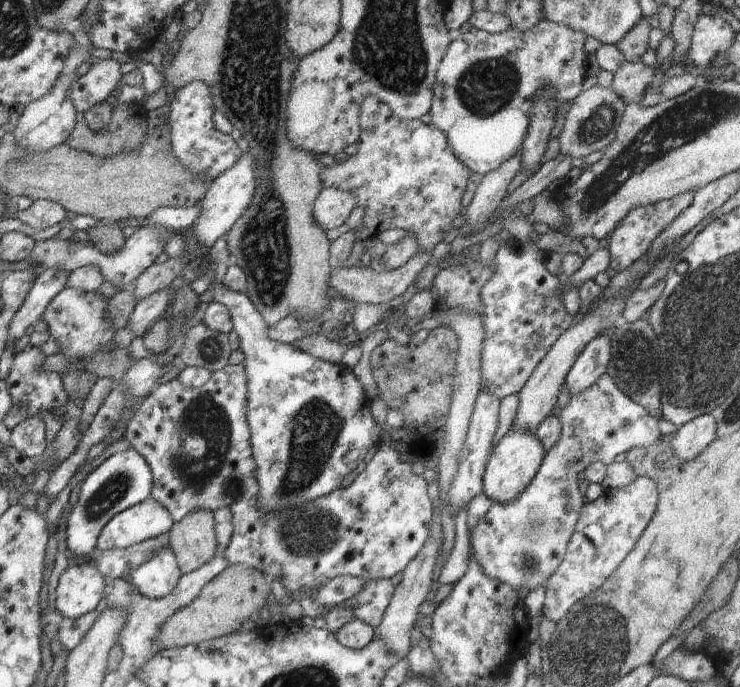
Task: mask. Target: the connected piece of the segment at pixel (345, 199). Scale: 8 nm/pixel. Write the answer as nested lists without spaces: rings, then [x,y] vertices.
[[[322,189],[313,204],[313,218],[325,231],[338,228],[346,222],[357,200],[348,189]]]

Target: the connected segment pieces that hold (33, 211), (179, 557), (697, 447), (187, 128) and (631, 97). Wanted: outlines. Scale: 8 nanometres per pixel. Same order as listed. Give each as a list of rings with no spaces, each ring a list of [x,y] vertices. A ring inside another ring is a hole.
[[[36,199],[29,208],[17,211],[14,216],[20,218],[20,222],[34,230],[44,230],[58,222],[63,222],[67,214],[67,210],[61,204]]]
[[[202,509],[190,513],[175,522],[168,534],[169,546],[182,575],[208,564],[219,552],[212,511]]]
[[[710,413],[697,416],[678,427],[676,436],[669,444],[673,453],[683,461],[693,461],[716,439],[716,423]]]
[[[192,81],[176,90],[169,106],[170,138],[174,154],[189,171],[212,180],[228,170],[243,153],[231,135],[216,130],[212,120],[215,111],[209,86],[202,81]]]
[[[625,60],[613,73],[611,89],[625,102],[626,106],[640,105],[655,73],[654,67],[647,67],[641,62],[629,63]]]

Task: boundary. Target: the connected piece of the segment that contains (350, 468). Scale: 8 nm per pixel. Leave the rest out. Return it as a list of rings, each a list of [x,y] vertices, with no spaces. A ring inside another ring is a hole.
[[[212,283],[208,289],[212,290],[213,301],[218,301],[229,310],[233,330],[238,334],[245,354],[248,391],[246,418],[251,430],[251,447],[261,490],[259,511],[280,512],[296,504],[329,495],[342,487],[342,480],[354,472],[368,450],[380,442],[381,427],[370,415],[371,400],[366,398],[361,383],[342,362],[336,364],[323,361],[291,344],[271,339],[269,326],[245,292],[234,292],[221,284],[212,286]]]

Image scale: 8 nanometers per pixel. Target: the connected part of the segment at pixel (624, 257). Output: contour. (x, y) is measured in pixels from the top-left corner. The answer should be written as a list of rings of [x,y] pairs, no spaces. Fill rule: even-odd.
[[[694,191],[687,192],[682,196],[661,200],[656,204],[631,209],[624,217],[624,220],[612,231],[612,236],[610,236],[610,242],[608,242],[607,247],[611,258],[609,266],[614,268],[616,272],[620,272],[633,265],[650,248],[659,232],[666,228],[680,212],[693,203],[694,193]]]

